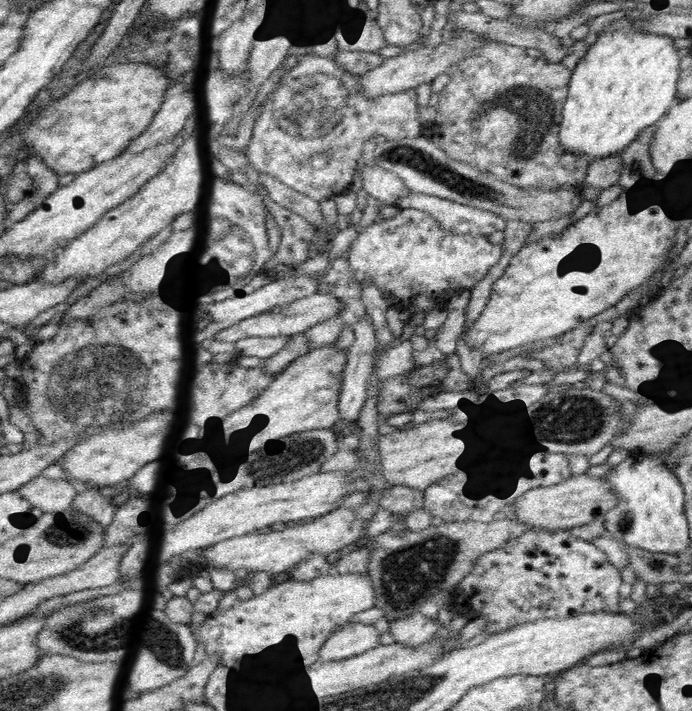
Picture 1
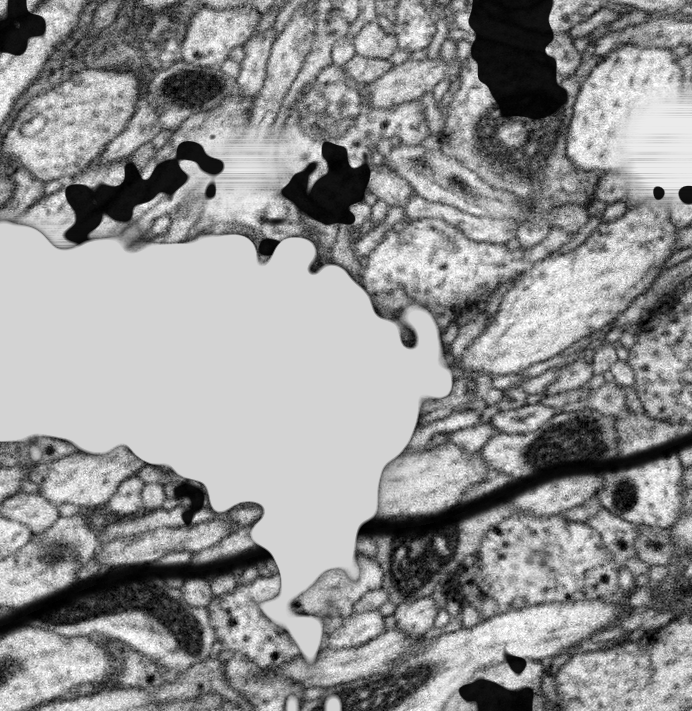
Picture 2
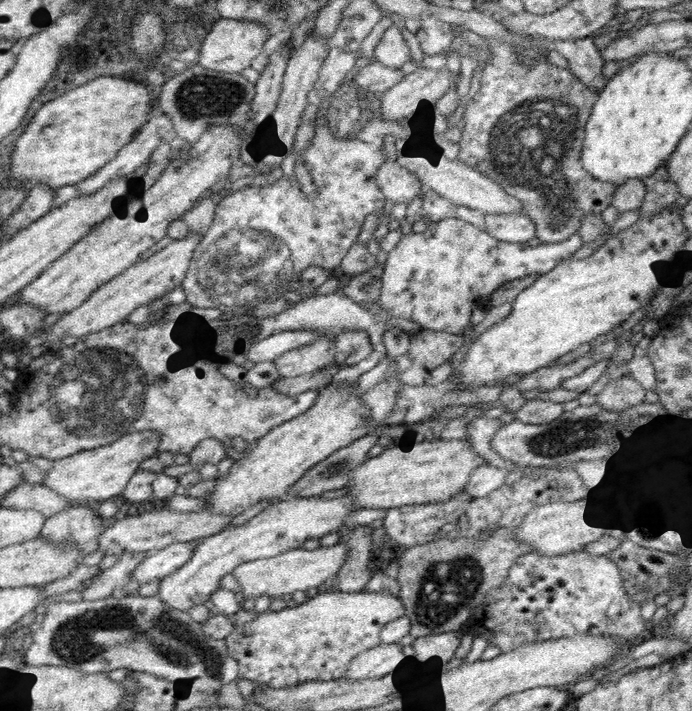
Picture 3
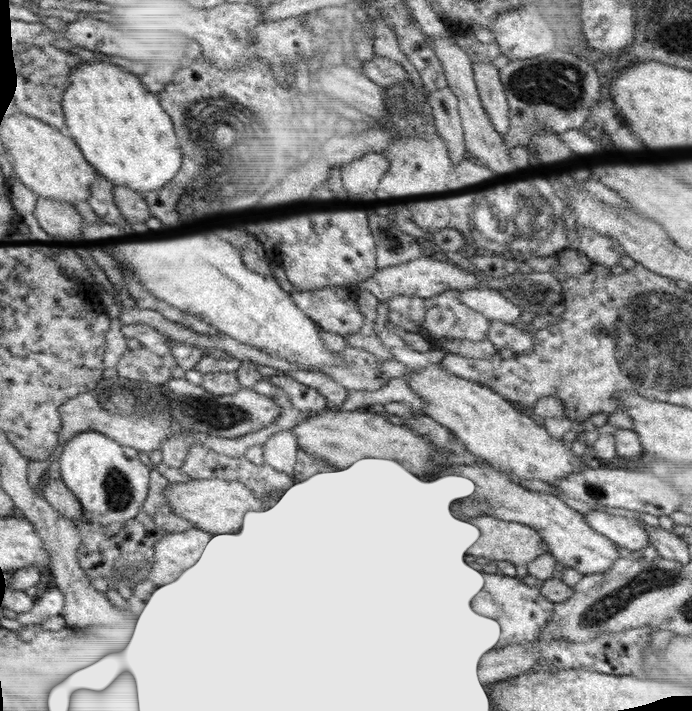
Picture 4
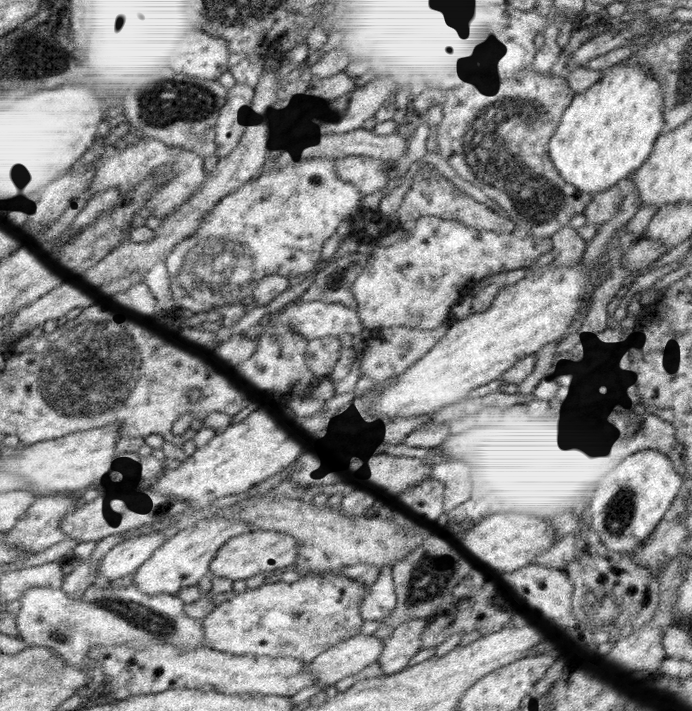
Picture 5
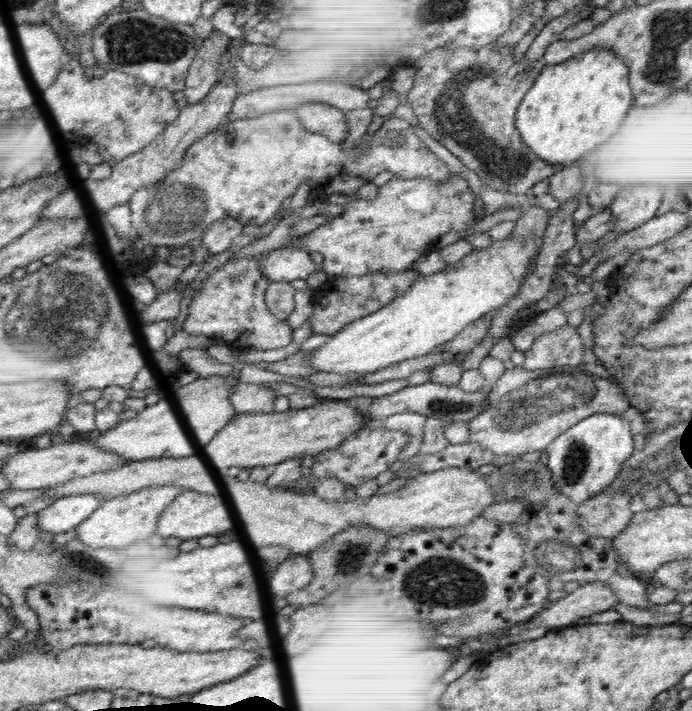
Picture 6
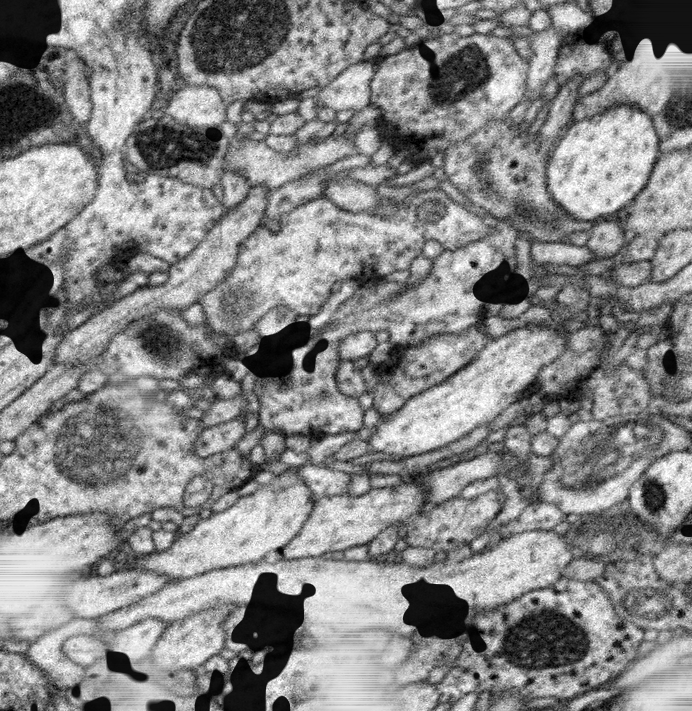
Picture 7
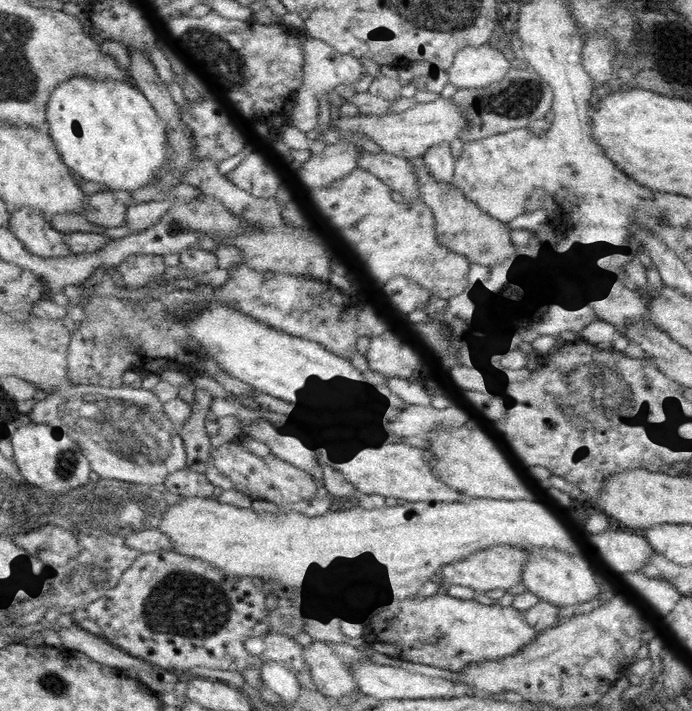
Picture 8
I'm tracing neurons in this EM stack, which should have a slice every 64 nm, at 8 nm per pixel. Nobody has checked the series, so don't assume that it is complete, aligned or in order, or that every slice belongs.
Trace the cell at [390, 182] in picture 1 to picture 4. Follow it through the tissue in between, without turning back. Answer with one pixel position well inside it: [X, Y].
[361, 177]

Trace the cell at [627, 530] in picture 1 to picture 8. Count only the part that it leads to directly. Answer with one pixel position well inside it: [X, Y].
[49, 460]

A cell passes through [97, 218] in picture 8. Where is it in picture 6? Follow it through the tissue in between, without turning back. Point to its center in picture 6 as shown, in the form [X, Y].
[565, 184]

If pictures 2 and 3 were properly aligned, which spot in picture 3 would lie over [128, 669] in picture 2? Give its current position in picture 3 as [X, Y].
[152, 699]

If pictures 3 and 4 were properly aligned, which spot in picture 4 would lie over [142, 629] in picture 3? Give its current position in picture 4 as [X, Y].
[628, 588]

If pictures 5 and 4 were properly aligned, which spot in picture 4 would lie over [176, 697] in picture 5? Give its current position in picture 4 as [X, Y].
[585, 679]

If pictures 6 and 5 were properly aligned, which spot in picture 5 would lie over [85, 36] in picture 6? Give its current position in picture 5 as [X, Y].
[115, 99]

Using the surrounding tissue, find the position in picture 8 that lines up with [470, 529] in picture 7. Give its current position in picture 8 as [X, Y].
[256, 488]

